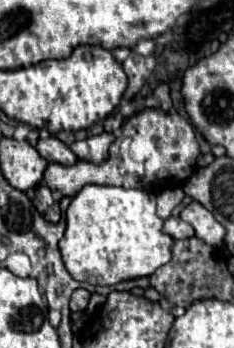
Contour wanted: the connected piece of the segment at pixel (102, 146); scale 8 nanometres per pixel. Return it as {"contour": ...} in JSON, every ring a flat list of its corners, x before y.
{"contour":[[99,134,99,136,89,136,85,140,79,140,79,142,73,142,71,144,71,150,75,152,75,156,79,160,85,160,85,162,93,162,93,164,101,164,107,160,109,156,109,146,111,142,115,140,113,134]]}

